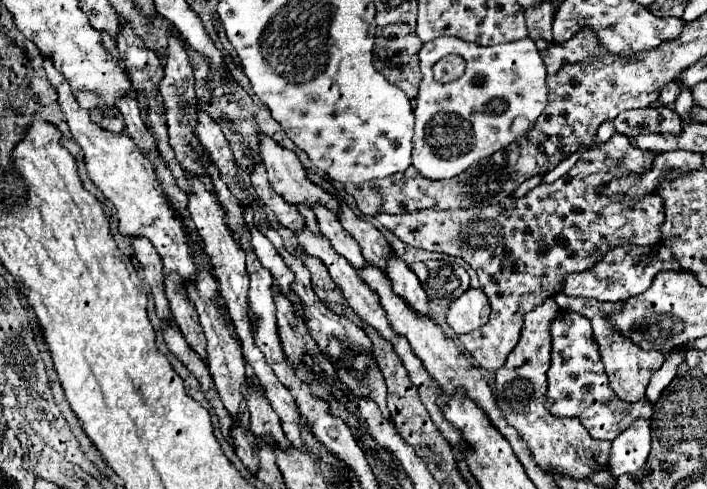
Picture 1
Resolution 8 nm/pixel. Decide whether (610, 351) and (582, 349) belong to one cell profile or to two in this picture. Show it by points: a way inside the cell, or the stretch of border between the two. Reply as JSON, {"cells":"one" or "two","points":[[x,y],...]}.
{"cells":"two","points":[[595,340],[599,345],[600,355],[605,365],[605,372],[607,373],[612,391],[615,391],[619,398],[632,403],[644,400],[646,397]]}

